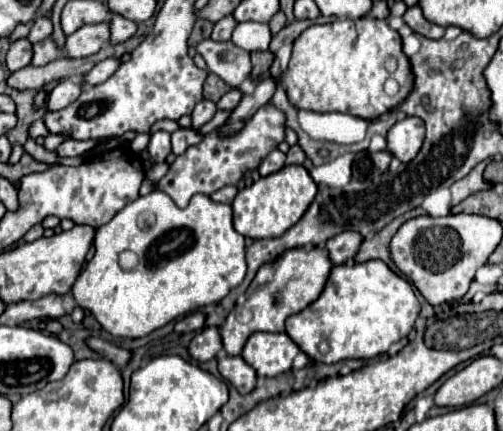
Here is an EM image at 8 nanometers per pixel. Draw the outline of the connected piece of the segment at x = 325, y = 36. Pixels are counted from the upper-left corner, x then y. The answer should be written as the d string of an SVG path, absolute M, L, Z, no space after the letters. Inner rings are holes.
M373 17L337 19L325 25L311 25L295 39L289 67L283 73L289 101L297 109L317 113L341 111L367 121L373 121L401 105L413 91L413 79L411 61L403 53L399 33L385 21ZM391 57L397 61L397 69L393 73L385 69L385 63ZM389 77L399 83L399 91L393 97L383 89Z

